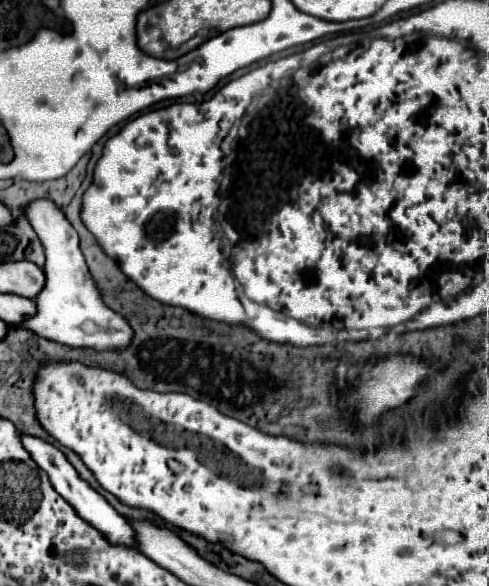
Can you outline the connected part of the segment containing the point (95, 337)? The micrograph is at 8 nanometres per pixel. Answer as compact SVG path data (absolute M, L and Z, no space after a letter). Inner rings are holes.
M45 198L29 202L25 206L25 216L45 248L47 264L43 270L47 284L35 298L37 314L31 320L19 324L19 328L33 330L47 340L67 344L71 348L93 348L97 352L123 352L125 348L129 348L133 340L133 328L119 312L111 310L103 302L101 292L95 286L95 280L85 264L85 256L79 248L79 236L67 220L65 212L57 208L53 200Z

